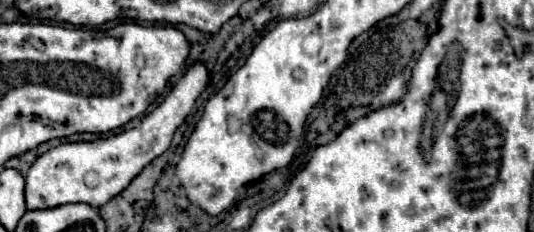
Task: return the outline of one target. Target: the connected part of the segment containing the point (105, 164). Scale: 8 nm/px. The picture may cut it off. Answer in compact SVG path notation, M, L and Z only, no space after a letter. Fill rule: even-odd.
M195 61L175 83L163 103L143 117L141 127L127 129L123 133L97 141L61 143L37 157L25 177L27 209L49 209L65 203L89 203L93 207L105 205L113 195L121 193L149 161L167 151L175 129L193 109L197 97L205 90L209 77L205 61Z

